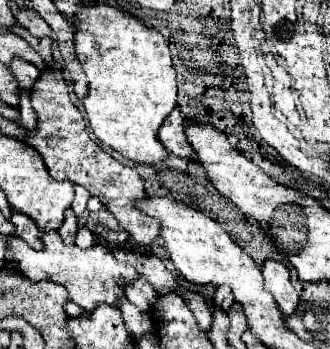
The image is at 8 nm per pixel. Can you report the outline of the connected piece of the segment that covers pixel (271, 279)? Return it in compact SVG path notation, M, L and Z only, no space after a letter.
M266 259L266 263L262 265L262 275L266 281L266 291L272 293L280 311L284 315L294 313L294 309L300 303L300 297L298 297L298 291L294 289L294 285L290 283L290 271L288 271L286 263Z

